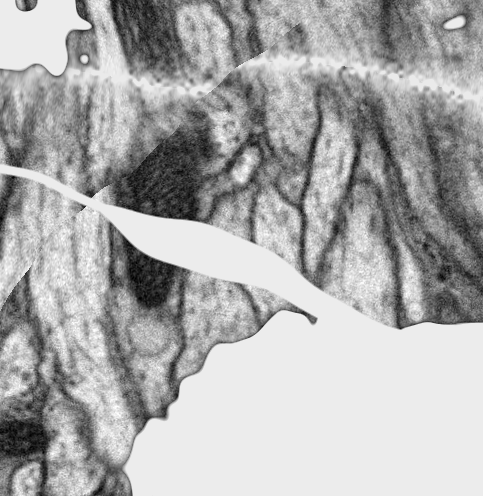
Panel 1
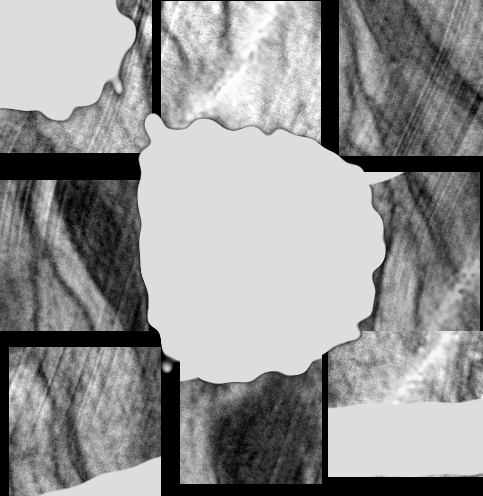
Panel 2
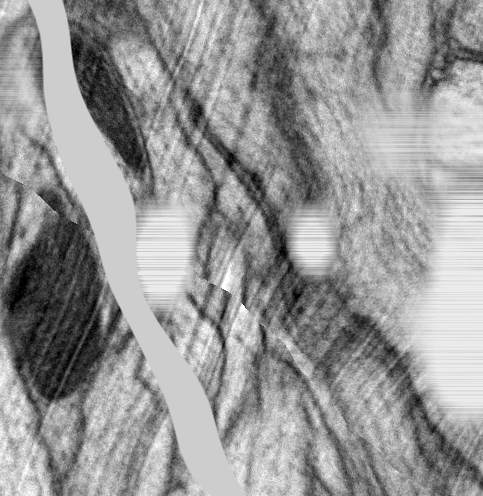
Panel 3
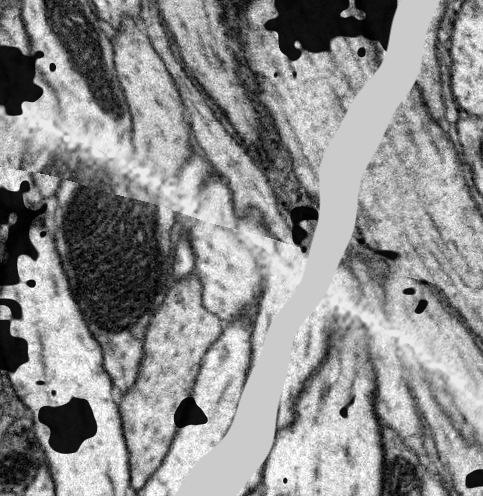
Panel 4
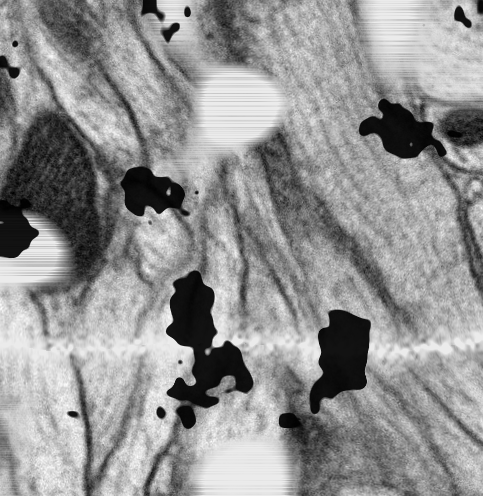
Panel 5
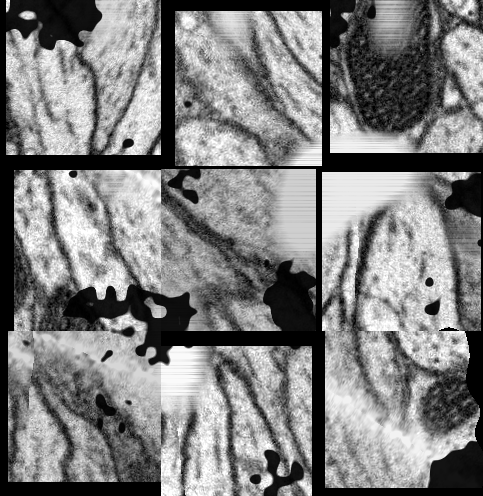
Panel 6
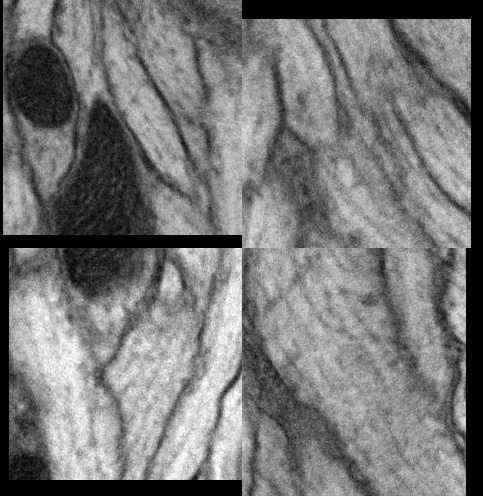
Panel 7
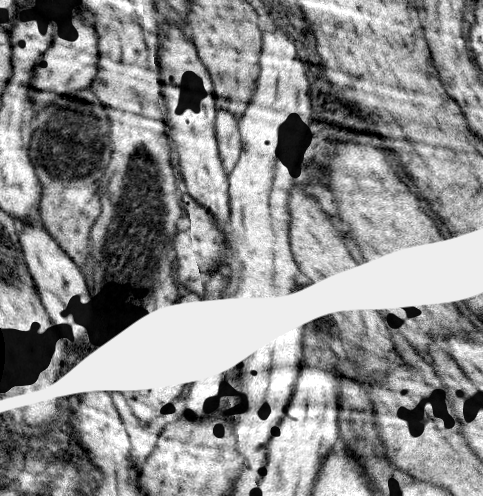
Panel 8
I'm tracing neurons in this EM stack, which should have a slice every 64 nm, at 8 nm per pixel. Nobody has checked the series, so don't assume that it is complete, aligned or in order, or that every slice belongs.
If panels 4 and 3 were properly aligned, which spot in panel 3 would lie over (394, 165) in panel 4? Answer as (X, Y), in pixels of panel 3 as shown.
(377, 215)

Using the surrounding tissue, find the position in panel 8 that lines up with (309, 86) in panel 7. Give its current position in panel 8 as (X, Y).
(366, 343)

